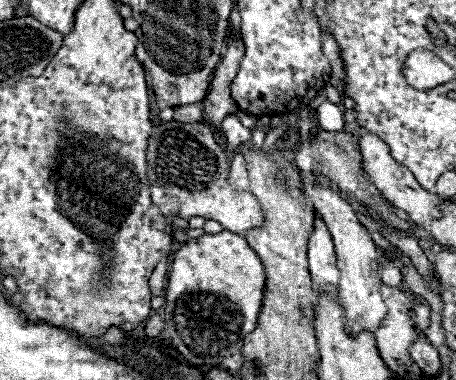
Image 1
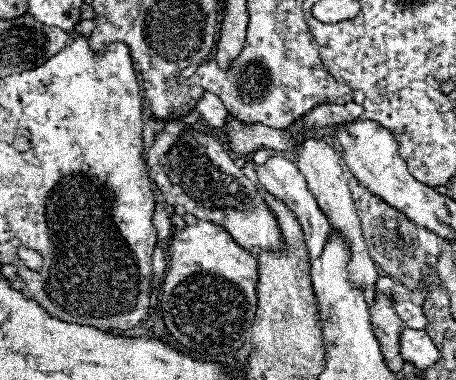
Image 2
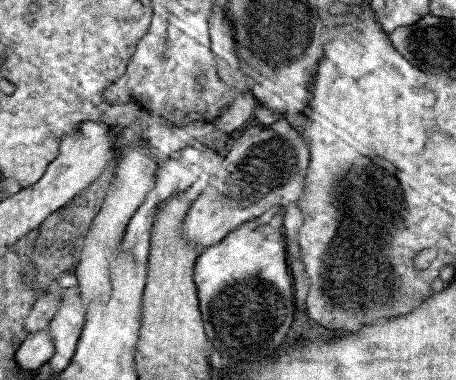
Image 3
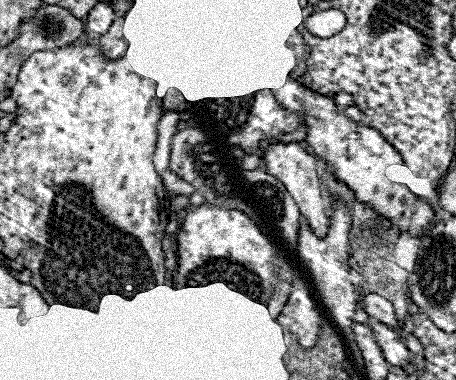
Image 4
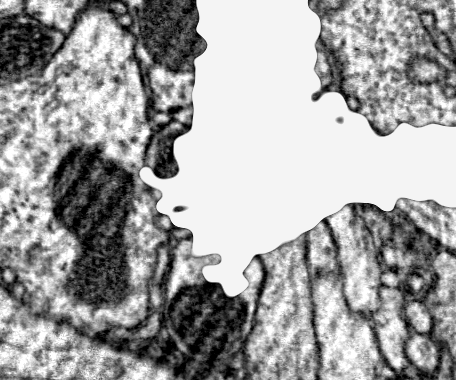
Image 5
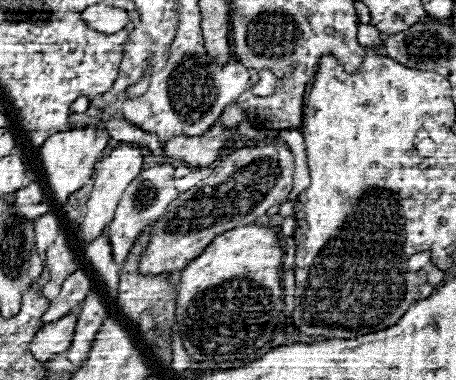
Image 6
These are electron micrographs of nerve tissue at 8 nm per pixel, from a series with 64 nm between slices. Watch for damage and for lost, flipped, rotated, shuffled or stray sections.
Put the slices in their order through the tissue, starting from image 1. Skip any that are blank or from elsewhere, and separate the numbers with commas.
1, 5, 3, 2, 6, 4

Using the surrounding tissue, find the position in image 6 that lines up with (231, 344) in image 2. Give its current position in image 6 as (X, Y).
(200, 359)

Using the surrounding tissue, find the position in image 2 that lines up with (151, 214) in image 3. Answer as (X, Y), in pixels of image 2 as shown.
(304, 214)

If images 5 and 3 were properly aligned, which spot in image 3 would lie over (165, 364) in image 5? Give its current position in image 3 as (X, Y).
(290, 364)

